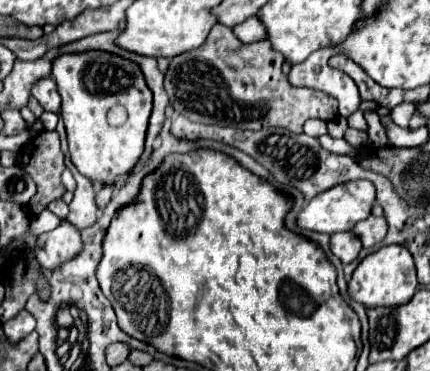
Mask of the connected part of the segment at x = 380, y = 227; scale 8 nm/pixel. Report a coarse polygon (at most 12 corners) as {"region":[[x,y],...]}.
{"region":[[370,215],[356,223],[354,233],[364,247],[386,237],[388,221]]}

